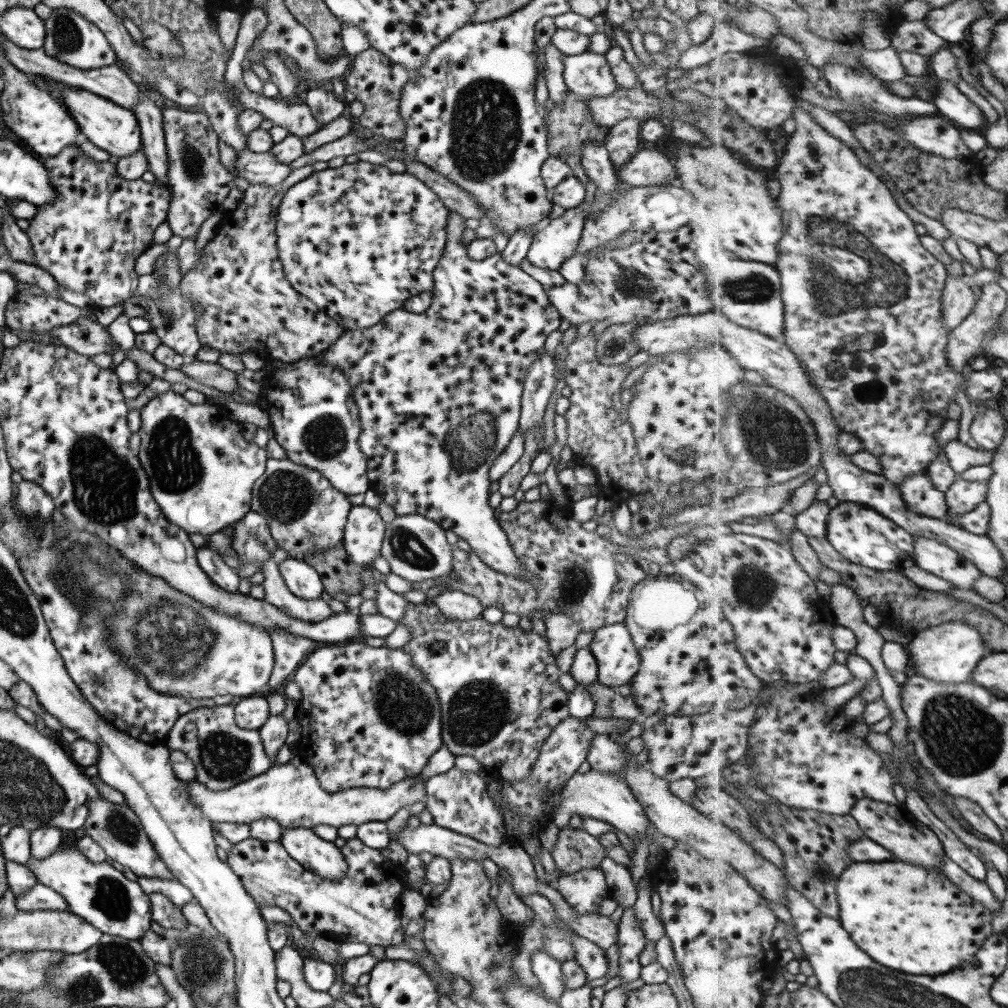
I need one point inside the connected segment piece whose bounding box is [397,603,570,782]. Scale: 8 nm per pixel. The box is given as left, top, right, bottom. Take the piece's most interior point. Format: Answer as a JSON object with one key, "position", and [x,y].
{"position":[500,699]}

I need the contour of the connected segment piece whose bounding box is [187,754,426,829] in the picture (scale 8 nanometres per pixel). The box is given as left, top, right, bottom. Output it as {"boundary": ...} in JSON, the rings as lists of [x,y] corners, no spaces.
{"boundary":[[[296,754],[291,762],[274,764],[264,774],[220,792],[208,790],[197,780],[187,783],[193,803],[200,807],[203,817],[212,822],[250,824],[259,818],[272,818],[283,829],[299,826],[313,829],[319,824],[329,824],[338,828],[348,824],[360,826],[368,821],[385,822],[400,808],[408,808],[414,802],[424,800],[425,782],[426,780],[417,774],[393,784],[386,790],[360,787],[331,793],[320,786],[314,769],[302,762]]]}

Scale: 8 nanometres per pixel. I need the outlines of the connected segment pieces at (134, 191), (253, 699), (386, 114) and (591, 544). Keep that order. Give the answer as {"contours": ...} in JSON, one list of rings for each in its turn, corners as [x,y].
{"contours":[[[[74,143],[73,145],[65,146],[56,157],[50,157],[43,160],[51,183],[55,188],[55,192],[57,192],[57,197],[51,203],[36,206],[37,213],[29,220],[30,225],[25,230],[25,233],[30,239],[32,249],[34,249],[33,264],[46,270],[48,274],[51,274],[57,284],[65,286],[68,290],[72,290],[72,292],[82,292],[84,296],[90,298],[90,302],[94,307],[118,306],[118,304],[136,294],[135,291],[139,275],[134,271],[134,264],[136,264],[138,257],[152,246],[152,235],[154,234],[154,230],[167,220],[171,193],[168,187],[152,185],[141,178],[138,180],[123,179],[117,173],[117,166],[114,160],[104,162],[95,161],[93,158],[90,158],[87,154],[82,152],[82,145],[83,143],[78,145]]],[[[265,694],[243,697],[233,709],[236,726],[248,731],[259,731],[271,715]]],[[[370,48],[354,56],[350,70],[343,79],[348,84],[349,90],[364,104],[362,116],[355,120],[356,126],[366,131],[373,137],[384,141],[400,141],[406,132],[404,119],[400,115],[400,99],[402,89],[410,78],[409,68],[403,64],[388,60],[382,52]]],[[[550,492],[548,496],[542,496],[536,502],[519,502],[518,507],[514,510],[502,512],[499,516],[500,527],[506,533],[514,554],[521,564],[527,566],[527,569],[537,578],[536,584],[530,584],[530,581],[525,581],[514,575],[504,574],[486,564],[474,551],[467,553],[459,549],[455,544],[451,546],[452,570],[448,575],[436,577],[436,586],[440,587],[444,592],[446,590],[444,582],[446,582],[446,585],[450,585],[448,590],[458,590],[478,598],[484,609],[496,607],[500,608],[502,612],[517,614],[520,618],[526,616],[531,620],[544,619],[543,616],[547,612],[567,614],[579,626],[581,632],[586,630],[595,631],[603,626],[622,623],[626,616],[625,610],[628,607],[634,586],[645,578],[660,574],[660,565],[638,555],[625,553],[620,545],[603,539],[596,531],[586,532],[582,528],[583,523],[574,520],[569,505],[554,508],[553,506],[557,506],[557,503],[554,496],[552,496],[552,492]]]]}

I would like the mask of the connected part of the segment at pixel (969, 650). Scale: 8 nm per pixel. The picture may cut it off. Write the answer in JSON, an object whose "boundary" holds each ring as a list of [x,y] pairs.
{"boundary":[[[953,620],[923,630],[913,636],[907,649],[911,653],[911,660],[917,671],[938,682],[968,682],[980,661],[991,653],[983,632],[965,620]]]}

